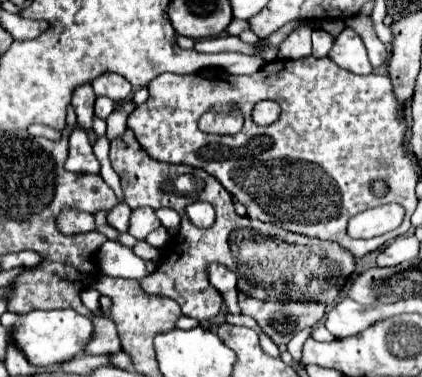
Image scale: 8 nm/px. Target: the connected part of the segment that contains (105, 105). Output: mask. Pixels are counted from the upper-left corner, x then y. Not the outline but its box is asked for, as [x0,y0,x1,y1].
[95,96,113,120]

